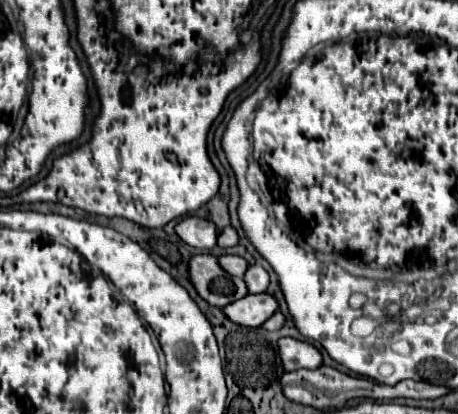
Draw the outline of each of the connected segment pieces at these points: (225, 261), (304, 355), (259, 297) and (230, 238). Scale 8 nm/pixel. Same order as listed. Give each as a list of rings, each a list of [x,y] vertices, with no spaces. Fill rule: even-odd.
[[[224,254],[224,256],[218,256],[220,260],[220,266],[224,272],[232,274],[232,276],[242,276],[246,272],[246,260],[240,258],[240,256],[230,256],[230,254]]]
[[[280,338],[278,354],[280,354],[284,370],[300,370],[300,368],[312,370],[322,364],[322,356],[312,344],[296,340],[296,338]]]
[[[264,292],[264,294],[248,294],[242,300],[230,302],[228,306],[224,306],[222,312],[234,324],[240,324],[246,328],[258,328],[276,310],[278,310],[278,304],[274,296]]]
[[[226,226],[220,234],[218,234],[218,246],[220,248],[230,248],[230,246],[236,246],[238,244],[238,236],[236,236],[236,230],[232,226]]]

